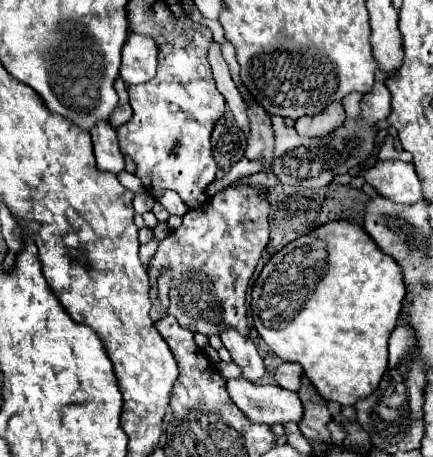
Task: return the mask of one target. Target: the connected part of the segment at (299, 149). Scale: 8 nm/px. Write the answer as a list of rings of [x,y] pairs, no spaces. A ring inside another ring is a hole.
[[[378,77],[374,89],[362,97],[360,115],[356,119],[346,119],[340,129],[330,131],[324,139],[308,139],[298,135],[294,127],[284,125],[282,117],[272,117],[274,125],[274,165],[272,171],[284,185],[304,185],[310,189],[320,189],[330,185],[336,175],[348,173],[352,167],[362,165],[374,151],[376,143],[376,123],[390,115],[390,91],[384,85],[384,79]]]

